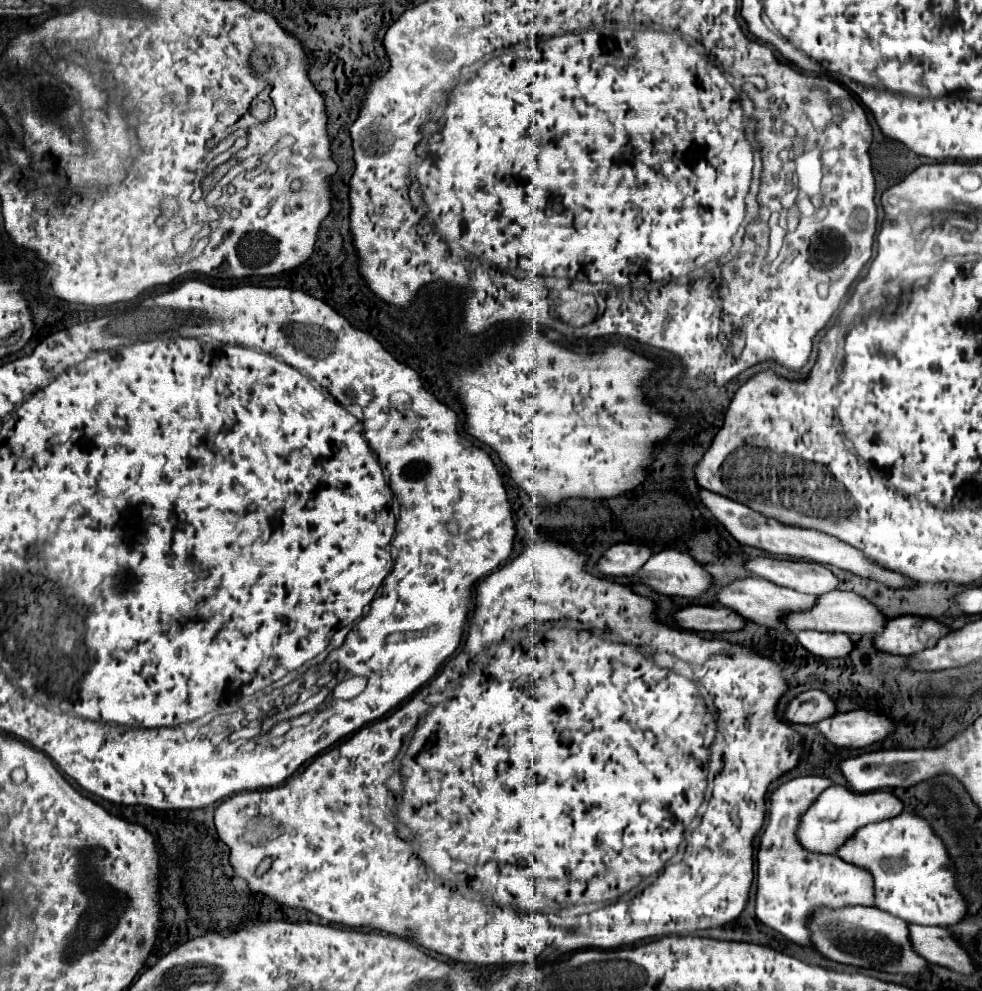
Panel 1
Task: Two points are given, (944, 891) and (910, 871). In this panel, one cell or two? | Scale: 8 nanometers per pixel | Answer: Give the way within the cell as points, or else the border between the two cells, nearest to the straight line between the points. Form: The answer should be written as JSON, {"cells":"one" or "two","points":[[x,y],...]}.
{"cells":"one","points":[[927,882]]}

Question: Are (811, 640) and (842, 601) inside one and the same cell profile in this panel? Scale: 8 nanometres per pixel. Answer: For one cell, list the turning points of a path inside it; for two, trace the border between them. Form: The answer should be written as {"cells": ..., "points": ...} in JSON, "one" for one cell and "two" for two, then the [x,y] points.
{"cells":"two","points":[[797,633],[809,629],[827,633],[844,633],[845,635],[851,637],[852,640],[854,640]]}

